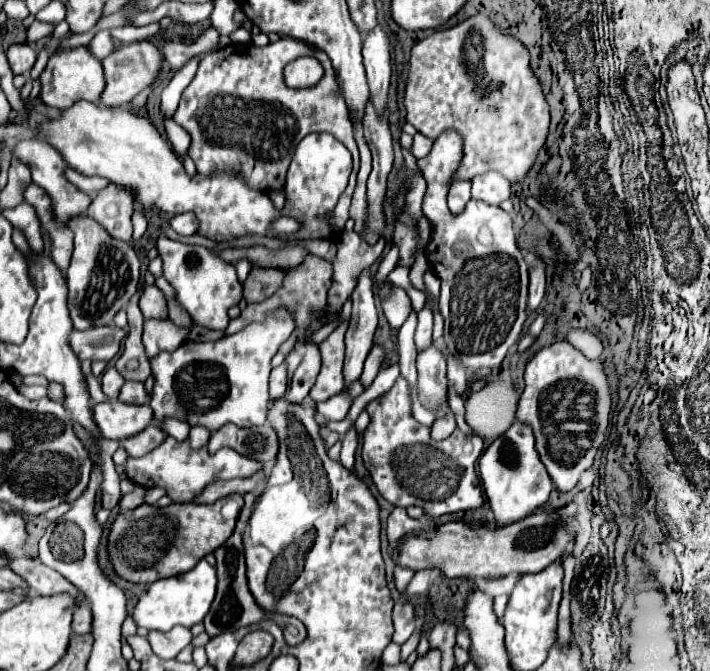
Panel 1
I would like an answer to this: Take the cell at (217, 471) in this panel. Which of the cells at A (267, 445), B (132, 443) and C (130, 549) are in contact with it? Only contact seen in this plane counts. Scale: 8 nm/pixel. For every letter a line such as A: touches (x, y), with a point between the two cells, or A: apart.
A: touches (237, 452)
B: touches (148, 452)
C: touches (183, 502)

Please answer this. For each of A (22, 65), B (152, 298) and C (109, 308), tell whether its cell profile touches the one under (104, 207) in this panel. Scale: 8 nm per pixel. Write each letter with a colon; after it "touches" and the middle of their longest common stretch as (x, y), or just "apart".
A: apart
B: apart
C: touches (106, 230)

